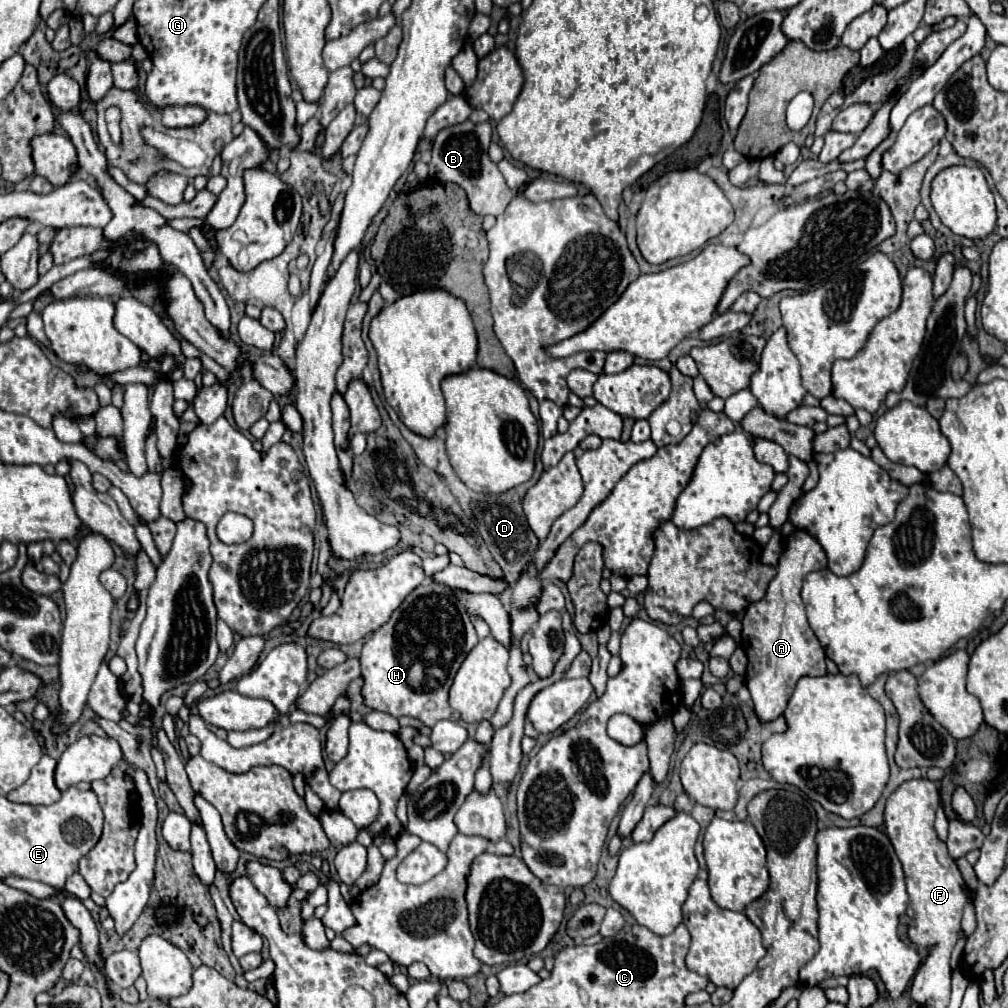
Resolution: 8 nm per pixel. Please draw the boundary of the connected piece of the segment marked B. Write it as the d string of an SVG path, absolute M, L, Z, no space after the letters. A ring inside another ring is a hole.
M469 119L451 127L441 129L433 139L433 157L429 163L429 175L439 181L451 181L459 185L477 215L501 215L515 193L507 187L501 171L489 159L487 149L491 143L493 129L489 123L471 123Z

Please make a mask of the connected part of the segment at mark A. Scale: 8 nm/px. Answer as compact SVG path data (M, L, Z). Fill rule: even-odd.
M793 531L785 543L785 551L777 565L777 575L769 583L767 595L745 609L741 633L741 647L749 659L745 683L751 693L753 709L761 721L773 721L783 715L801 677L821 677L827 673L825 651L807 623L805 605L799 595L803 577L825 567L827 557L817 539L805 531Z

